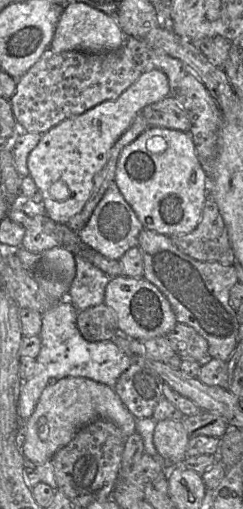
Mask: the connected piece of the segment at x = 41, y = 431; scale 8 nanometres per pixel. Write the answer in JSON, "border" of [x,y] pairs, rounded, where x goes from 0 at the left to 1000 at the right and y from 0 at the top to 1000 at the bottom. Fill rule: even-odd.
{"border":[[[350,741],[251,743],[185,760],[136,811],[99,829],[107,861],[91,888],[148,914],[210,906],[218,894],[276,874],[337,839],[407,821],[473,831],[519,859],[560,849],[564,823],[510,796],[469,762]]]}

